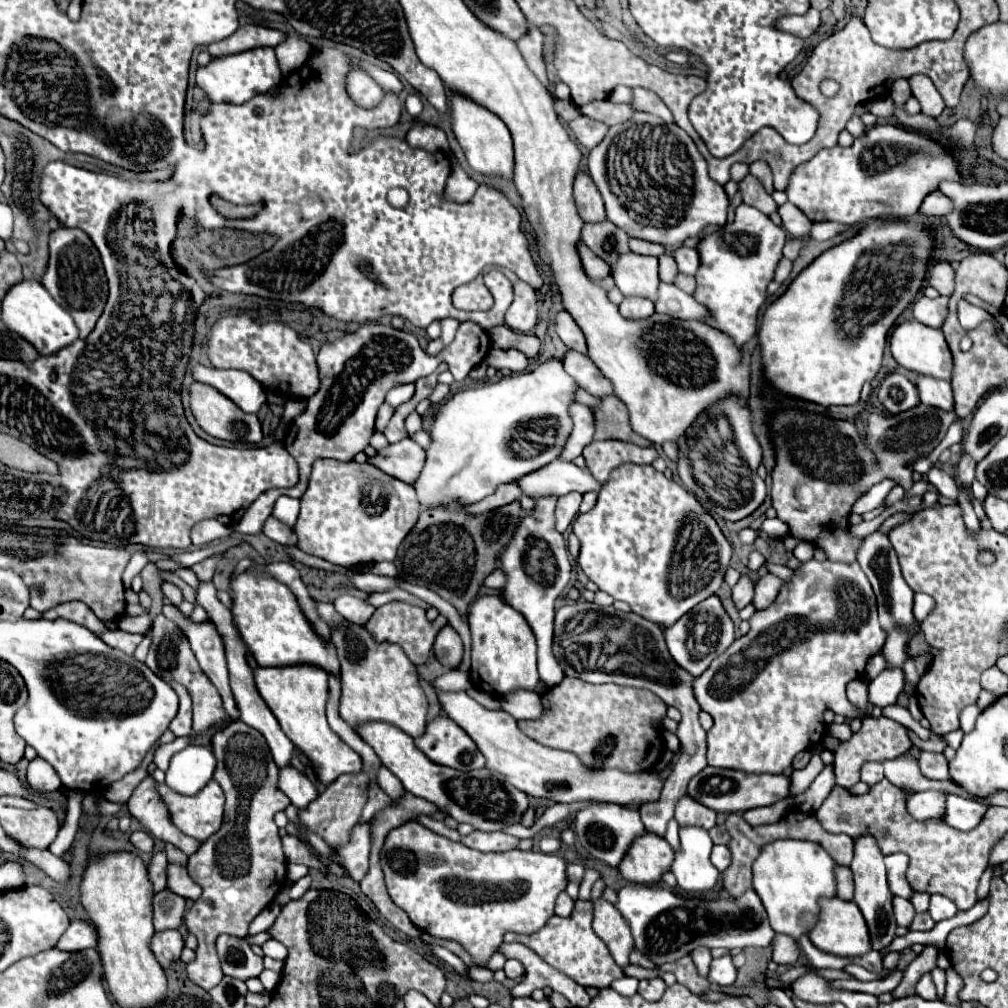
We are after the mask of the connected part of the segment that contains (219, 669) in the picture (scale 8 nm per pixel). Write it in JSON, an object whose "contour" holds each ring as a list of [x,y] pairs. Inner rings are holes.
{"contour":[[[164,605],[164,615],[178,623],[182,633],[188,637],[192,651],[200,663],[200,669],[208,675],[208,679],[214,683],[214,687],[220,691],[224,709],[232,717],[232,721],[238,721],[238,709],[236,701],[232,697],[230,685],[228,685],[228,669],[226,669],[226,657],[224,657],[224,645],[220,635],[216,633],[214,625],[208,621],[204,623],[194,623],[190,621],[178,607],[174,605]]]}

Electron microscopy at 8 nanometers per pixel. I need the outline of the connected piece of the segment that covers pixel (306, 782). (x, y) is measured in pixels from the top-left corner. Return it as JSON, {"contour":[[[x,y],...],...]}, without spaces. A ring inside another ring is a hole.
{"contour":[[[294,767],[280,769],[278,785],[290,797],[290,801],[296,809],[308,807],[308,803],[312,803],[318,797],[314,783],[308,777],[304,777],[300,771],[296,771]]]}

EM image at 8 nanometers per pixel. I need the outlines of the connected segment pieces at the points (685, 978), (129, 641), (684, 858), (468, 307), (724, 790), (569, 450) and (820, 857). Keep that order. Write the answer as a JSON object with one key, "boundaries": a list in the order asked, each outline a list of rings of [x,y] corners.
{"boundaries":[[[[690,955],[682,957],[682,959],[674,961],[674,963],[664,963],[662,967],[658,967],[658,971],[660,971],[660,973],[672,971],[672,973],[676,975],[678,983],[686,985],[692,993],[698,993],[698,995],[702,995],[702,993],[706,991],[706,987],[708,987],[708,981],[698,975],[698,971],[696,971],[696,967],[694,967]]],[[[114,629],[114,631],[104,631],[100,635],[100,639],[110,645],[110,647],[116,647],[120,651],[124,651],[126,655],[132,655],[136,645],[142,641],[142,635],[132,635],[132,633],[126,633],[126,631],[120,631],[120,629]]],[[[694,825],[680,827],[680,851],[674,853],[676,857],[670,865],[680,889],[704,893],[716,885],[720,871],[710,863],[710,851],[712,839],[706,829]]],[[[478,275],[478,277],[466,285],[460,285],[454,291],[452,303],[456,309],[464,309],[464,311],[486,311],[486,309],[490,309],[490,291],[486,289],[482,275]]],[[[706,767],[698,775],[690,779],[688,795],[700,801],[702,805],[714,809],[716,813],[738,813],[748,811],[754,807],[768,807],[774,805],[780,799],[790,797],[790,777],[780,775],[746,775],[744,771],[734,769],[718,769],[718,767]]],[[[572,403],[570,405],[570,417],[572,417],[572,433],[566,441],[566,447],[562,449],[562,461],[574,461],[578,455],[582,455],[582,449],[592,441],[594,435],[594,415],[590,407]]],[[[780,839],[762,847],[758,859],[752,865],[752,885],[762,899],[770,925],[776,933],[798,939],[808,933],[818,921],[818,899],[836,895],[834,859],[818,845],[810,841]]]]}

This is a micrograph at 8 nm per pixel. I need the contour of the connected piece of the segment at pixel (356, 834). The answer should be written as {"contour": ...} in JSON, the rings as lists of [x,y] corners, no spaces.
{"contour":[[[358,825],[350,833],[350,843],[336,847],[338,865],[352,877],[354,881],[362,881],[368,871],[368,855],[370,855],[370,825]]]}

